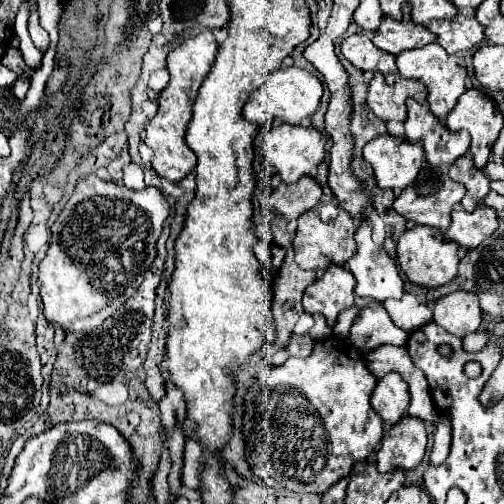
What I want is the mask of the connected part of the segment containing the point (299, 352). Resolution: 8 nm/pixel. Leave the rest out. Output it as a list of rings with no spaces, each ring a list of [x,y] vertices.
[[[294,334],[294,336],[290,336],[290,340],[288,340],[288,344],[286,344],[286,352],[288,352],[290,356],[306,358],[306,356],[310,354],[312,346],[314,346],[314,340],[310,338],[310,334],[302,334],[302,336]]]

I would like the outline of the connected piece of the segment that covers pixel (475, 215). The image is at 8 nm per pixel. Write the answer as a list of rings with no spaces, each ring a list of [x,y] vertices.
[[[480,202],[474,212],[456,208],[450,214],[450,218],[452,218],[452,224],[444,232],[444,238],[456,242],[466,250],[480,246],[480,242],[484,242],[498,228],[496,210],[486,206],[484,202]]]

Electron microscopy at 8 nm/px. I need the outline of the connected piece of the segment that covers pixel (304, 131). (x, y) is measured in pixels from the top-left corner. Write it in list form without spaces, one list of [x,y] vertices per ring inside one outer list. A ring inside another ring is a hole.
[[[282,124],[282,126],[270,128],[266,132],[266,140],[262,144],[262,154],[268,162],[268,166],[272,166],[276,174],[280,174],[282,182],[294,184],[294,182],[298,182],[298,178],[306,176],[312,168],[316,168],[324,160],[326,142],[328,142],[326,136],[322,136],[316,128],[302,128],[302,126]]]

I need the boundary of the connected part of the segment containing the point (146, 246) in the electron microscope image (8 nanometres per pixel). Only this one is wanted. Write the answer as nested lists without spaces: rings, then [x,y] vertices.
[[[96,174],[82,176],[64,210],[52,224],[52,242],[46,258],[40,262],[40,296],[46,318],[62,326],[62,330],[86,332],[114,314],[136,292],[146,270],[150,270],[156,258],[156,240],[160,238],[162,222],[168,212],[170,208],[160,188],[146,186],[142,190],[130,190],[122,184],[102,180]]]

